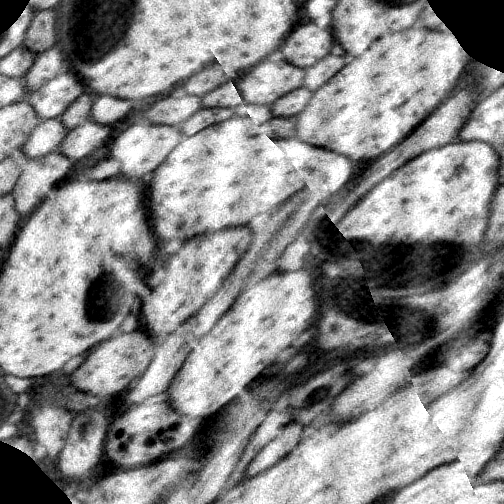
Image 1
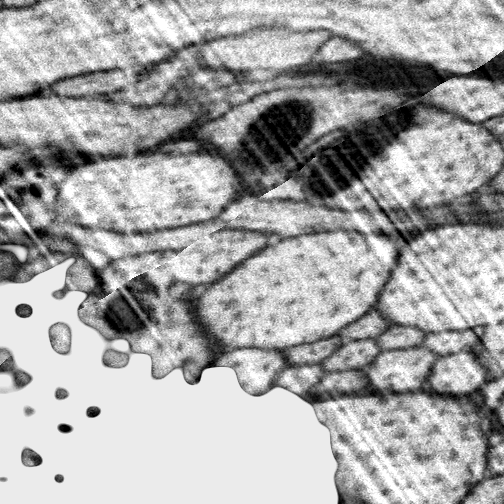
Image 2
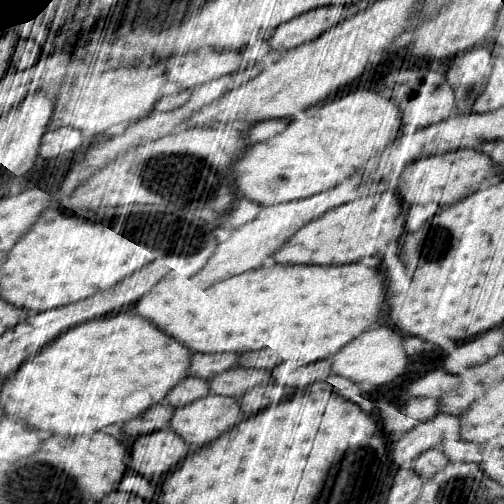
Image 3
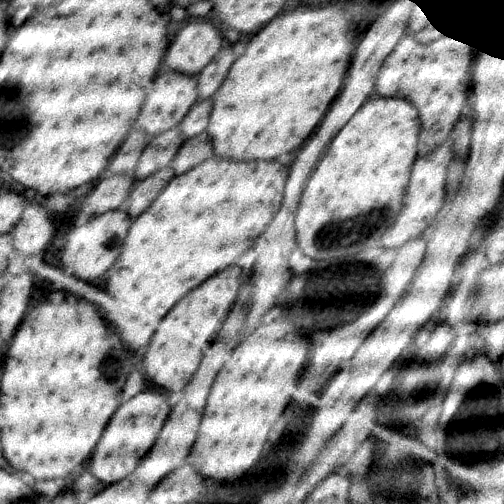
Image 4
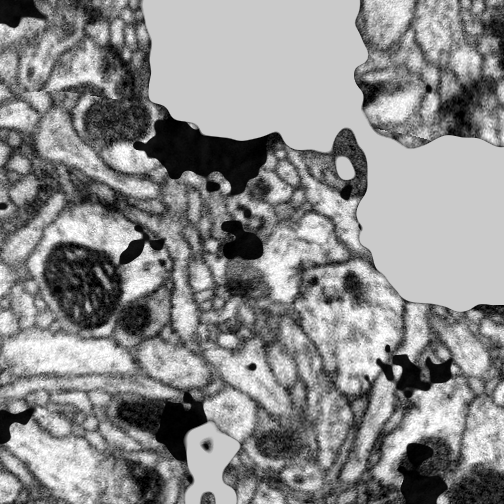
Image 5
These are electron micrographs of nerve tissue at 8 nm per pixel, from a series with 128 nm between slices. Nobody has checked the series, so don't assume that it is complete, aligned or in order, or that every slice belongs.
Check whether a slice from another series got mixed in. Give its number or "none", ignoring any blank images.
5

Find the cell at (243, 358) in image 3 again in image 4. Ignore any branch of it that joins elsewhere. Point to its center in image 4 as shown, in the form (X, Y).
(149, 187)

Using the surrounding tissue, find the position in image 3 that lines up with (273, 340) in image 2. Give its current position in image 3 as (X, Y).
(317, 348)

